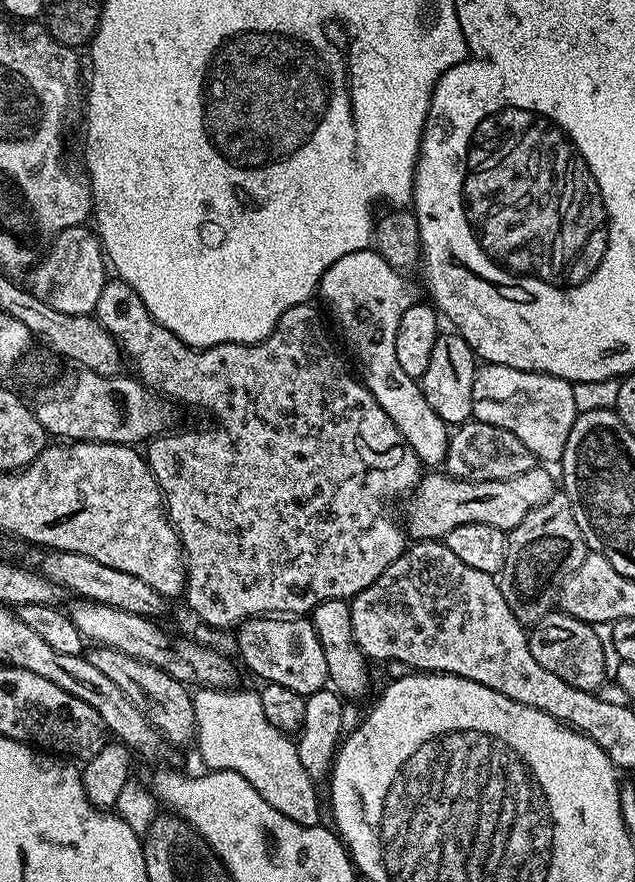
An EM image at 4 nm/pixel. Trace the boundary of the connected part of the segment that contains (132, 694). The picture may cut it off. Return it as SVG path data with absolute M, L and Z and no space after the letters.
M102 647L92 651L96 652L87 653L90 666L106 674L106 678L112 679L114 686L118 686L118 690L122 690L122 694L126 694L126 698L130 698L134 706L138 706L141 714L160 731L160 735L169 745L188 743L191 745L197 739L193 693L187 688L189 685L185 681L166 674L166 670L158 666L132 658L130 654L122 654Z

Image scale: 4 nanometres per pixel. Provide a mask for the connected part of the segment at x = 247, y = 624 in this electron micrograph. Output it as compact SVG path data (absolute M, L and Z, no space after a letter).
M262 616L255 620L245 620L239 625L238 631L235 633L236 646L238 649L238 656L244 659L244 664L256 676L261 676L261 681L270 684L281 684L286 686L286 690L294 690L302 697L308 697L316 691L323 689L329 683L328 671L326 670L326 654L322 654L322 642L318 638L318 634L314 630L311 619L308 618L277 618L276 616Z

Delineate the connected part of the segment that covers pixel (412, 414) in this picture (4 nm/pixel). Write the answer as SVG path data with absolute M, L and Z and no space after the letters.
M365 250L346 254L346 258L338 258L338 262L334 262L334 266L330 266L330 270L326 270L326 274L322 274L318 296L319 299L324 299L324 304L328 307L327 315L329 317L332 315L336 319L336 324L340 327L340 332L344 335L344 340L348 343L353 358L360 363L359 379L368 387L370 394L378 402L378 406L382 406L382 410L386 410L386 414L390 414L390 422L394 422L394 426L398 426L398 430L402 430L402 438L406 438L406 442L410 442L414 454L418 454L421 465L436 464L432 466L440 466L443 465L448 449L449 425L445 424L442 418L429 413L428 403L422 398L418 398L417 381L410 379L406 370L402 370L402 366L398 366L398 354L394 354L394 342L398 338L398 322L402 322L402 314L406 314L408 307L414 302L414 296L404 280L407 279L401 273L393 270L381 258L379 252Z

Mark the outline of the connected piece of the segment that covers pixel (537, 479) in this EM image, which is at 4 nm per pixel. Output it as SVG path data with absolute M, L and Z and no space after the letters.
M537 466L509 480L459 480L436 470L433 476L425 475L408 504L406 532L413 541L440 540L454 526L466 526L466 522L482 522L486 526L498 526L511 530L526 518L532 510L542 506L557 491L558 484L552 481L547 467Z

